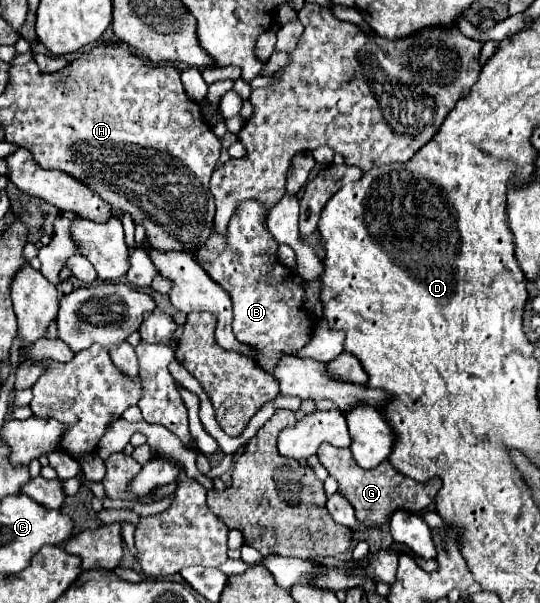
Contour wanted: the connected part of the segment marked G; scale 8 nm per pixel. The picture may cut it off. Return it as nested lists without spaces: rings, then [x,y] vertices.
[[[323,443],[319,447],[317,455],[319,455],[319,461],[327,467],[329,475],[337,479],[339,491],[355,507],[357,519],[367,527],[381,527],[387,521],[387,517],[397,509],[407,509],[407,511],[423,511],[423,509],[427,509],[433,503],[433,499],[435,499],[435,495],[437,495],[437,491],[441,487],[439,477],[433,477],[433,479],[429,479],[425,483],[419,483],[419,481],[415,481],[415,479],[411,479],[407,475],[397,473],[391,465],[387,465],[387,461],[379,463],[379,467],[375,467],[375,469],[363,469],[363,467],[359,467],[355,463],[349,449],[331,447],[329,443]]]

